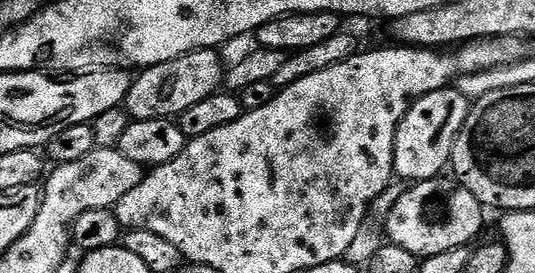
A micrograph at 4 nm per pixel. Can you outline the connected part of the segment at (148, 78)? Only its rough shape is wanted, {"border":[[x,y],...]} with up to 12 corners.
{"border":[[202,48],[142,69],[132,120],[175,120],[220,91],[225,63]]}

